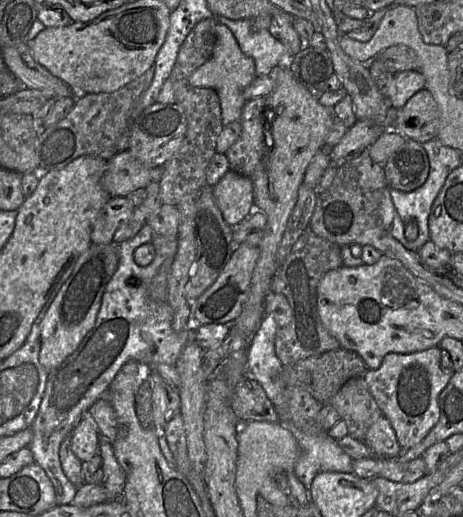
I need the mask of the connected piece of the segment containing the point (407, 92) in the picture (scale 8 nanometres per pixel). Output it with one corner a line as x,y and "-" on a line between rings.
408,70
392,75
386,97
390,106
401,109
417,92
424,89
426,79
419,70

